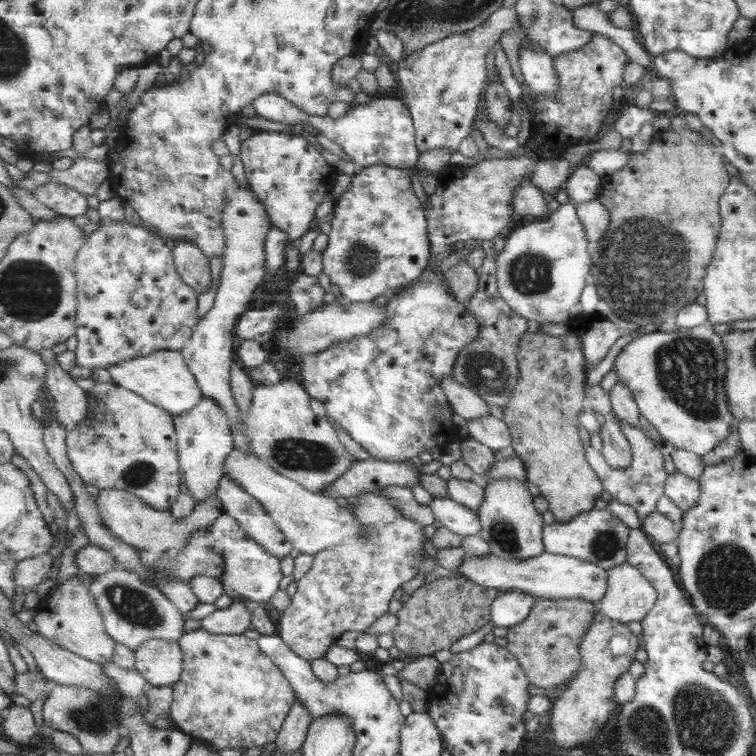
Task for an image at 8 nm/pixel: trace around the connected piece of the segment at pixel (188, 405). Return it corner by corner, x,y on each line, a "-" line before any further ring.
155,351
141,358
108,366
106,370
117,385
136,392
147,402
168,410
174,416
194,409
205,397
198,379
191,372
190,366
180,351

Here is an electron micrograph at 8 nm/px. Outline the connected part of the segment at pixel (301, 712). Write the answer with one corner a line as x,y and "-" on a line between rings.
296,701
272,747
283,751
282,755
291,755
291,752
302,750
313,719
310,710

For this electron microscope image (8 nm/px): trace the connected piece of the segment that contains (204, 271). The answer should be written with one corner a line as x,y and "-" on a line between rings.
182,238
174,245
174,261
183,281
198,294
213,286
213,270
204,252
190,240

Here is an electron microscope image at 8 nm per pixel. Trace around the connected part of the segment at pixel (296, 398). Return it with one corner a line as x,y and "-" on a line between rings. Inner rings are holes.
288,379
274,385
257,384
253,398
251,410
240,410
241,429
250,438
253,454
281,474
321,494
354,465
355,456
339,440
332,421
327,415
317,416
311,410
311,396
301,381

